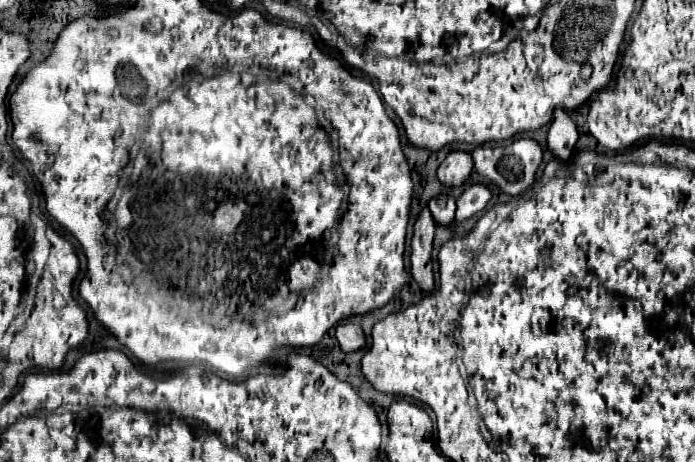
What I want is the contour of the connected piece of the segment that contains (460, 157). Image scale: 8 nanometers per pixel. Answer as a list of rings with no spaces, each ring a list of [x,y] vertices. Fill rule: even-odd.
[[[452,151],[438,167],[438,179],[442,185],[462,185],[472,173],[472,157],[464,151]]]

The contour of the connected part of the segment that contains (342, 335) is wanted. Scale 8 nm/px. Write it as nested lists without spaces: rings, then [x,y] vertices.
[[[340,323],[336,327],[336,339],[338,339],[342,351],[346,351],[346,353],[358,351],[364,347],[364,333],[362,333],[360,325],[354,325],[354,323]]]

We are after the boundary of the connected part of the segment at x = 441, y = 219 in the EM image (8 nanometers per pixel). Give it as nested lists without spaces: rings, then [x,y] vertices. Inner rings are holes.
[[[438,195],[438,197],[432,197],[428,201],[428,209],[434,217],[434,221],[438,225],[450,225],[454,221],[454,211],[456,211],[456,201],[452,195]]]

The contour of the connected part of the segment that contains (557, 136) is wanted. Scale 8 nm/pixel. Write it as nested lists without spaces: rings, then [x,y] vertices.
[[[558,109],[554,111],[554,119],[548,127],[548,149],[560,157],[560,159],[570,159],[572,157],[572,149],[578,141],[578,131],[574,121],[566,115],[566,111]]]

